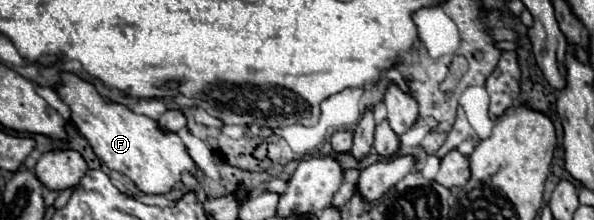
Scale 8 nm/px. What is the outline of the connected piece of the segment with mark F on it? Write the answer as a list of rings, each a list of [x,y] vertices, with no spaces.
[[[61,72],[57,96],[69,106],[71,124],[91,144],[93,152],[107,164],[109,170],[129,176],[139,190],[147,194],[167,194],[175,182],[179,182],[181,170],[195,176],[197,168],[175,132],[161,132],[157,122],[149,116],[135,114],[131,108],[117,102],[105,102],[91,82],[85,82],[71,72]]]

